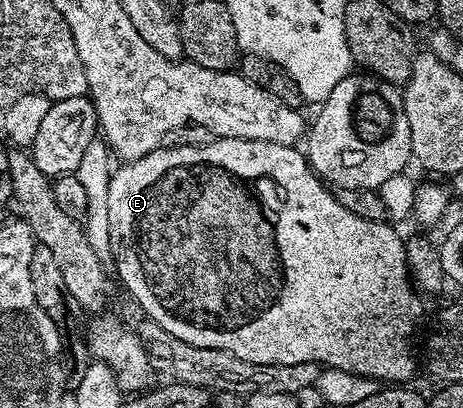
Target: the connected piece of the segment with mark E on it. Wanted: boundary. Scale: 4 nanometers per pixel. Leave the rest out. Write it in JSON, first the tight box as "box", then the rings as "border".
{"box":[108,137,422,384],"border":[[[215,137],[212,144],[201,146],[200,148],[159,148],[148,152],[135,162],[128,162],[118,167],[111,173],[110,187],[108,188],[108,232],[110,233],[110,254],[114,258],[114,266],[118,269],[118,278],[126,285],[126,290],[138,301],[140,309],[146,313],[145,317],[149,321],[155,322],[164,332],[172,332],[180,340],[188,344],[196,344],[200,348],[216,348],[236,356],[240,360],[248,360],[257,366],[267,366],[268,364],[304,364],[305,362],[316,362],[319,367],[330,367],[332,369],[342,369],[344,372],[359,374],[364,378],[372,378],[378,384],[406,384],[410,377],[420,370],[420,358],[414,355],[414,337],[418,334],[418,321],[422,318],[422,302],[419,291],[416,289],[411,277],[410,266],[406,262],[406,243],[403,235],[398,235],[390,227],[389,221],[373,222],[372,220],[360,220],[360,216],[352,216],[348,208],[343,208],[340,200],[334,198],[334,191],[327,183],[323,182],[314,173],[306,155],[298,146],[285,146],[284,144],[272,144],[264,140],[244,140],[243,138],[220,138]]]}

